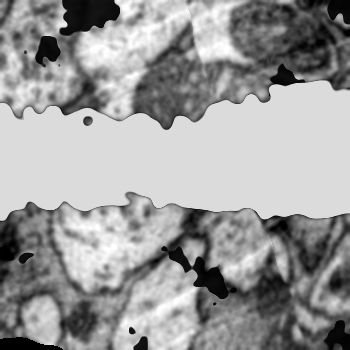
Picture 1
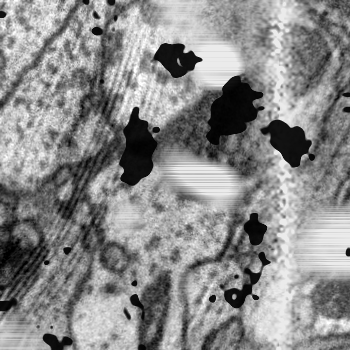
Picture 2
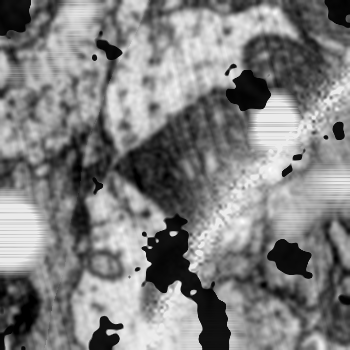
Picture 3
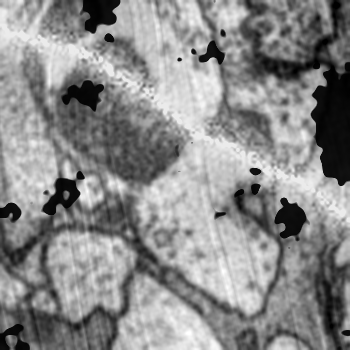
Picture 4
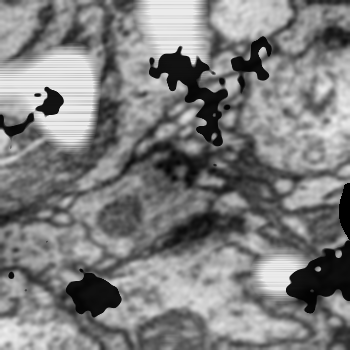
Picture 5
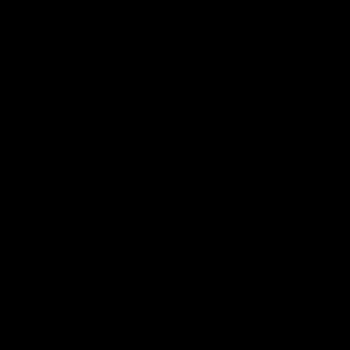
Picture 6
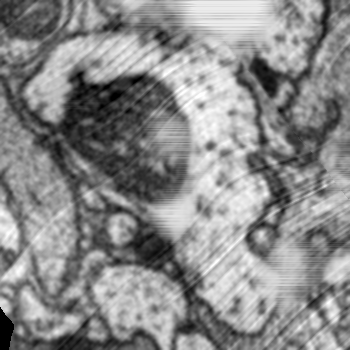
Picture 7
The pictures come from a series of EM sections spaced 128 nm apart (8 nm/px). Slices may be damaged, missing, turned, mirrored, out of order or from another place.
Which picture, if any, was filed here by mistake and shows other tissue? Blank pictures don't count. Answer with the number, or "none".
5

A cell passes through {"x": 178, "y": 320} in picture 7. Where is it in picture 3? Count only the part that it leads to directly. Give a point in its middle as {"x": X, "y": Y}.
{"x": 253, "y": 330}

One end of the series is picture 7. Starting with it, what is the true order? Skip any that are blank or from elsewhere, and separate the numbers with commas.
7, 4, 1, 3, 2

